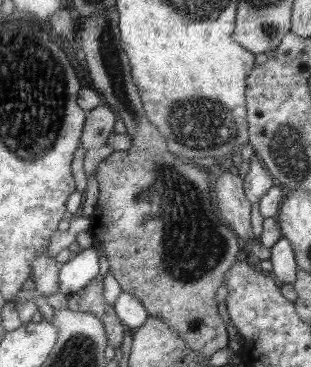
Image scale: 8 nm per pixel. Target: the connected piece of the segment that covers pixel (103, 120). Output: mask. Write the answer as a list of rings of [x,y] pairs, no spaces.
[[[104,103],[88,111],[87,121],[84,123],[83,133],[80,136],[80,147],[88,150],[104,146],[108,135],[113,133],[115,115]]]

